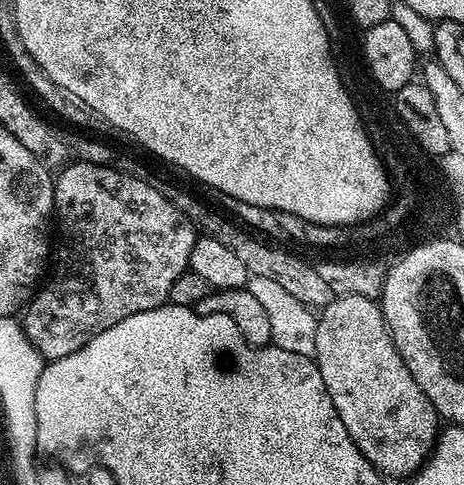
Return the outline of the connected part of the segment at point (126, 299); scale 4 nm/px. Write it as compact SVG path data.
M79 161L67 162L59 171L62 172L59 175L57 172L56 178L53 180L54 210L56 212L56 227L58 223L58 231L62 234L62 244L59 247L57 244L56 255L58 251L58 260L55 263L53 260L52 270L49 272L49 275L51 274L50 280L48 280L48 275L45 282L41 284L40 290L30 300L24 311L24 316L26 315L26 323L24 322L26 338L30 340L31 345L38 350L38 354L46 361L68 357L68 353L76 353L76 349L80 349L88 341L92 341L92 337L96 337L96 333L116 325L116 321L124 321L124 317L132 317L132 313L144 313L148 309L163 306L169 300L177 279L188 271L196 240L194 222L167 195L163 195L157 186L153 187L152 184L145 183L145 178L130 175L114 165L106 166Z

